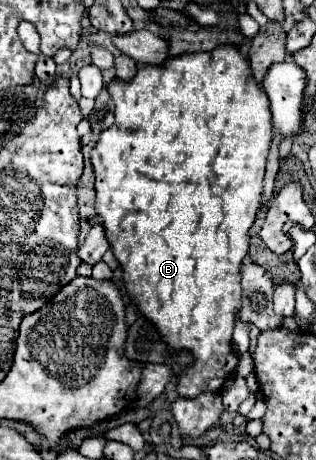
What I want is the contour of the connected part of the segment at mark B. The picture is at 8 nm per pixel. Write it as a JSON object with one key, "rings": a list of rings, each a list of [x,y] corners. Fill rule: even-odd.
{"rings":[[[236,44],[216,46],[212,52],[188,52],[174,58],[168,58],[158,66],[142,66],[138,64],[138,72],[130,82],[114,78],[108,84],[108,94],[114,100],[114,116],[116,122],[100,134],[96,148],[92,150],[92,166],[96,174],[96,210],[106,228],[106,238],[114,250],[116,260],[124,270],[124,282],[138,304],[138,310],[156,324],[164,340],[174,350],[190,350],[194,354],[194,364],[184,370],[178,378],[178,394],[186,398],[194,398],[204,390],[220,392],[220,386],[226,378],[230,378],[236,370],[238,356],[232,352],[232,330],[234,316],[240,308],[240,264],[248,254],[248,230],[254,224],[256,212],[260,208],[262,180],[266,170],[266,158],[272,142],[272,118],[270,118],[270,102],[262,86],[254,80],[248,56],[240,52]]]}

